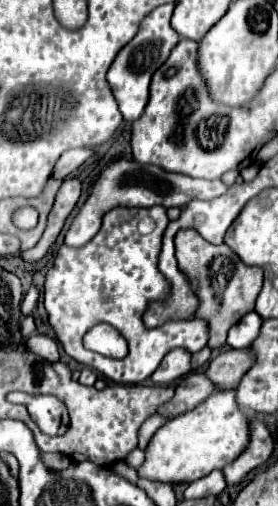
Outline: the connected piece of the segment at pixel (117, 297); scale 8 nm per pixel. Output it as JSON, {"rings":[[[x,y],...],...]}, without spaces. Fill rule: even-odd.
{"rings":[[[116,207],[104,215],[100,231],[88,245],[78,249],[62,245],[54,259],[54,267],[46,273],[44,307],[48,323],[54,327],[64,351],[114,383],[144,383],[168,351],[186,349],[188,353],[198,353],[208,343],[206,323],[198,319],[172,319],[154,329],[146,329],[142,323],[146,305],[168,295],[168,283],[156,267],[166,225],[168,217],[164,207]],[[142,217],[152,217],[156,223],[156,229],[150,235],[138,233],[138,221]],[[98,323],[116,327],[128,341],[130,353],[124,359],[110,359],[82,347],[82,335]]]}

